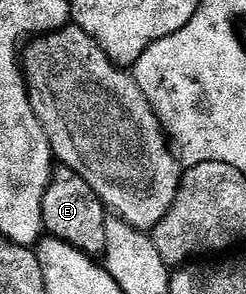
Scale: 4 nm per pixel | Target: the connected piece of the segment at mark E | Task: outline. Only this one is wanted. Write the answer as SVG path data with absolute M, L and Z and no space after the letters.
M55 167L42 203L42 226L53 239L68 242L86 256L101 257L106 250L108 209L102 199L76 174L76 170Z

